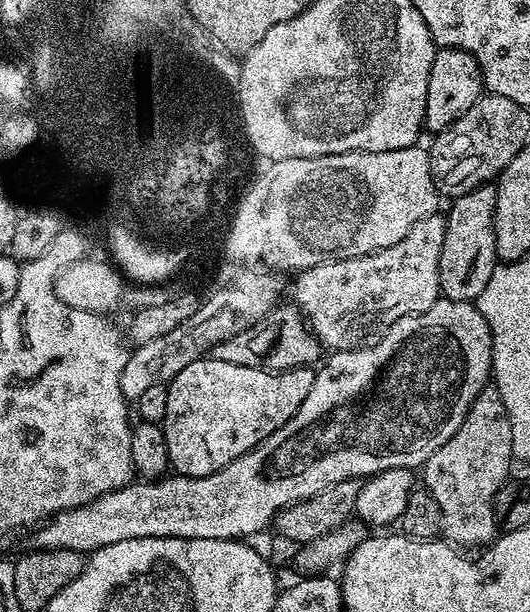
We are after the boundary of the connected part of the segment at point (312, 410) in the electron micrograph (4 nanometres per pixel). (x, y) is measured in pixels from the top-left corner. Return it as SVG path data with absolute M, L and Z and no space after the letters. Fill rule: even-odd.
M442 297L435 301L435 305L431 305L431 309L395 321L385 328L383 334L376 341L350 351L334 351L328 357L329 360L326 358L316 368L311 393L307 393L307 398L303 400L303 405L299 405L295 417L291 417L291 421L287 421L287 425L275 429L275 433L271 433L271 437L264 439L258 447L243 453L243 457L231 461L231 465L227 465L207 477L187 477L173 473L156 481L134 481L128 487L120 487L111 493L101 495L87 505L79 505L75 509L61 511L58 515L46 519L32 532L32 535L34 534L32 546L38 551L43 549L75 549L82 553L92 553L107 545L115 545L115 541L131 541L132 539L236 539L241 541L249 537L245 535L259 534L268 523L270 526L283 508L295 505L304 499L321 495L323 489L327 489L339 481L361 479L379 473L383 469L420 468L431 457L431 453L435 453L435 449L439 449L439 445L443 445L443 441L447 441L451 437L451 433L455 433L455 429L459 429L459 425L463 425L463 417L469 412L469 406L475 401L478 393L490 382L493 374L493 338L491 337L491 329L487 325L483 313L479 313L476 302L464 303Z

